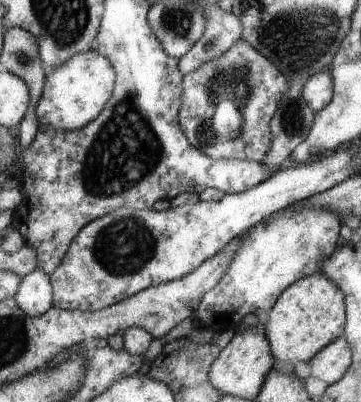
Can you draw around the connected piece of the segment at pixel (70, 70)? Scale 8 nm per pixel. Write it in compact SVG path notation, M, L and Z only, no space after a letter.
M96 50L79 53L60 67L48 70L42 97L35 112L38 123L64 131L82 129L94 121L105 108L117 84L117 71L106 56Z

